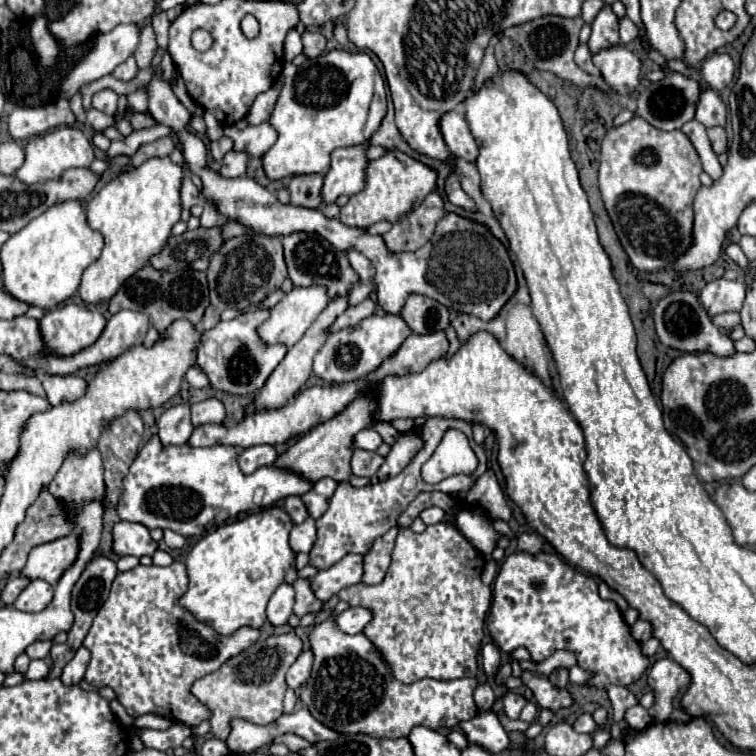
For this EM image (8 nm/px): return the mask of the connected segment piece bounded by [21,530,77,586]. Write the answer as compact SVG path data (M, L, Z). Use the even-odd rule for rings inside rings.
M73 530L63 538L35 546L29 552L21 576L27 576L29 580L41 578L51 586L55 586L61 574L73 564L75 558L77 558L77 532Z

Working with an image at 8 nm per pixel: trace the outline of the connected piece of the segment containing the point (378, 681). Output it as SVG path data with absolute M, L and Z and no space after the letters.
M341 600L333 614L317 624L309 636L315 662L313 672L301 690L301 702L317 720L321 720L321 724L341 734L363 732L373 738L401 738L409 736L415 726L449 730L459 722L477 716L477 706L473 702L473 690L477 688L475 678L447 682L423 678L413 684L399 682L381 658L381 652L365 634L349 636L337 628L335 618L347 608L349 604Z

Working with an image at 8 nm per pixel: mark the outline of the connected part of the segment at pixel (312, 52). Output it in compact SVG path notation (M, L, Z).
M307 34L303 38L303 52L305 52L305 56L315 58L315 56L319 56L325 50L325 44L327 44L325 36L321 36L321 34L313 34L311 36L311 34Z

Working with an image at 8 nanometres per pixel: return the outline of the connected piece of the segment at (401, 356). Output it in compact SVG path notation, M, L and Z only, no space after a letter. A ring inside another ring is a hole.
M437 330L437 332L425 334L425 336L411 334L403 342L403 346L389 360L385 360L385 364L381 364L381 368L377 368L377 372L367 376L367 380L371 384L375 384L377 380L381 380L387 374L421 372L433 360L443 358L447 354L447 350L449 350L449 340L447 340L445 330Z

